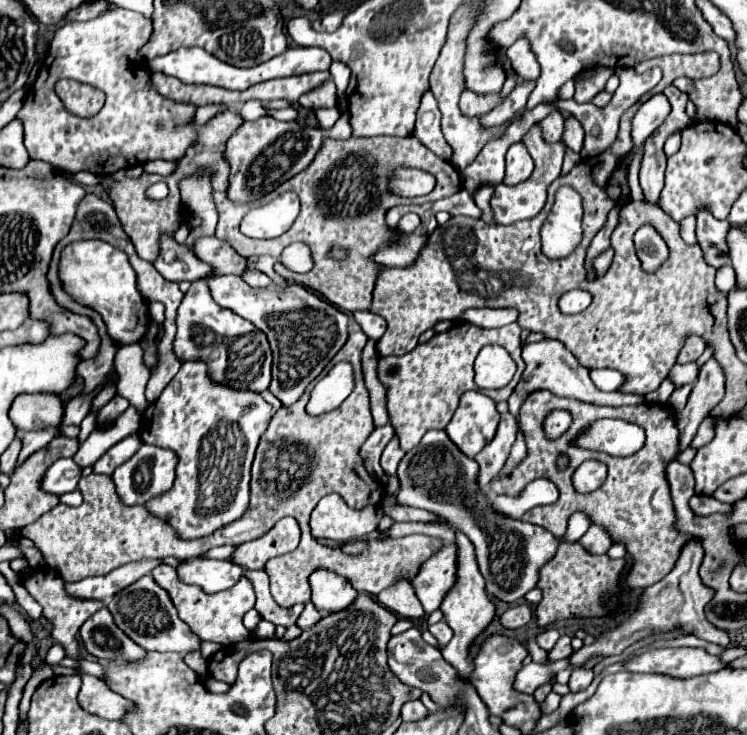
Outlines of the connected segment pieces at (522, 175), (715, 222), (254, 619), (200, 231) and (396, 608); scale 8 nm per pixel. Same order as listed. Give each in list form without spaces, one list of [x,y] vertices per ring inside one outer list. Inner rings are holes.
[[[522,141],[512,143],[506,153],[506,185],[516,185],[526,181],[534,171],[534,161]]]
[[[700,211],[696,219],[698,219],[698,227],[696,227],[698,245],[704,251],[706,263],[710,263],[714,269],[730,265],[728,243],[726,243],[730,223],[728,221],[722,223],[720,219],[714,219],[708,211]]]
[[[250,609],[250,611],[244,615],[244,627],[250,631],[250,637],[252,637],[252,639],[256,639],[254,631],[256,631],[256,625],[258,625],[258,623],[260,623],[258,611],[256,611],[256,609]]]
[[[200,173],[200,175],[192,175],[186,177],[180,183],[180,191],[182,191],[182,201],[188,207],[188,211],[192,211],[192,215],[198,215],[202,219],[202,227],[196,227],[190,231],[186,245],[192,247],[194,241],[198,237],[206,237],[206,235],[214,235],[214,227],[218,221],[214,203],[212,203],[212,195],[210,195],[210,175]]]
[[[408,581],[396,583],[390,589],[384,589],[378,595],[378,603],[384,605],[386,609],[394,611],[402,619],[418,619],[424,617],[424,609]]]

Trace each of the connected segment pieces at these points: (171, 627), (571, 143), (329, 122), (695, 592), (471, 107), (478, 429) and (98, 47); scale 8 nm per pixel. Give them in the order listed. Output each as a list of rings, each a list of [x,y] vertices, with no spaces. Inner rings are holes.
[[[146,575],[138,579],[134,585],[118,591],[114,599],[106,605],[108,611],[112,613],[116,625],[140,647],[146,651],[176,651],[176,653],[190,653],[190,651],[200,651],[200,639],[178,619],[178,611],[170,599],[170,595],[154,583],[152,575]]]
[[[566,119],[566,129],[562,135],[564,143],[572,149],[572,151],[580,151],[582,143],[584,143],[584,131],[582,125],[576,119]]]
[[[316,109],[314,113],[316,113],[318,121],[320,121],[320,127],[324,127],[324,129],[330,129],[340,117],[338,109]]]
[[[690,541],[682,549],[676,567],[662,581],[658,581],[658,583],[654,583],[654,585],[650,585],[642,591],[636,611],[632,611],[622,623],[618,623],[616,629],[604,631],[590,647],[582,647],[580,651],[576,651],[572,655],[572,665],[582,667],[582,663],[586,663],[594,655],[606,655],[606,657],[620,655],[635,642],[646,638],[646,635],[660,633],[660,631],[670,631],[670,629],[676,629],[676,627],[682,627],[682,629],[698,635],[700,639],[706,639],[706,641],[712,641],[712,643],[718,643],[718,645],[728,645],[730,641],[728,633],[718,631],[722,629],[706,621],[706,617],[704,617],[704,605],[712,597],[712,589],[708,589],[700,581],[700,575],[698,575],[698,567],[702,563],[702,557],[704,557],[702,545],[696,543],[696,541]]]
[[[466,89],[460,97],[460,109],[464,115],[474,117],[474,115],[484,115],[490,109],[494,109],[500,103],[500,93],[494,95],[474,95],[474,91]]]
[[[466,391],[446,433],[464,455],[476,457],[492,441],[498,421],[500,413],[490,397],[478,391]]]
[[[112,5],[110,11],[104,13],[102,17],[98,17],[98,19],[92,19],[92,21],[68,21],[68,23],[64,23],[62,27],[56,29],[56,33],[54,33],[54,37],[52,37],[52,41],[50,41],[50,49],[48,49],[48,53],[46,53],[46,59],[44,59],[44,63],[42,63],[40,79],[36,79],[32,91],[30,91],[28,97],[24,99],[24,107],[22,107],[20,113],[18,113],[18,119],[22,119],[22,123],[24,123],[24,145],[26,145],[26,149],[28,149],[28,153],[30,153],[32,159],[48,161],[48,163],[52,163],[56,169],[62,169],[62,171],[68,173],[68,175],[76,175],[76,173],[80,173],[80,171],[90,171],[90,173],[94,173],[94,175],[112,175],[112,173],[116,173],[116,171],[120,171],[120,169],[126,169],[126,167],[132,167],[132,165],[138,165],[138,163],[144,165],[146,161],[152,161],[152,159],[180,159],[180,157],[186,153],[186,149],[188,149],[188,147],[194,143],[194,139],[198,137],[198,129],[200,129],[198,125],[192,125],[196,107],[194,107],[192,103],[174,103],[172,99],[166,99],[164,95],[160,95],[160,93],[156,91],[154,83],[150,83],[148,61],[142,59],[142,55],[140,55],[140,47],[144,47],[144,45],[150,41],[150,35],[152,35],[152,23],[150,23],[146,17],[142,17],[140,13],[134,13],[134,11],[120,9],[120,7],[116,7],[116,5]],[[62,77],[78,79],[78,81],[84,81],[84,83],[88,83],[88,85],[92,85],[92,87],[104,91],[104,93],[106,93],[106,103],[104,103],[104,107],[100,109],[100,113],[96,113],[96,115],[92,115],[92,117],[78,117],[78,115],[72,115],[70,111],[66,111],[66,107],[62,105],[62,101],[60,101],[58,95],[54,93],[54,83],[56,83],[58,79],[62,79]]]

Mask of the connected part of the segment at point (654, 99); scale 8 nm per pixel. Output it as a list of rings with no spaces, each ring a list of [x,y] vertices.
[[[664,93],[652,95],[646,103],[642,103],[632,121],[634,147],[642,145],[642,141],[646,141],[650,137],[650,133],[664,123],[668,113],[670,113],[670,103]]]

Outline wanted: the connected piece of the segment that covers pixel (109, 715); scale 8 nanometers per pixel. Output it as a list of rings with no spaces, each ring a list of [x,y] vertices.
[[[82,675],[82,689],[78,701],[88,713],[104,719],[124,719],[124,715],[134,709],[132,701],[114,693],[102,679],[92,675]]]

